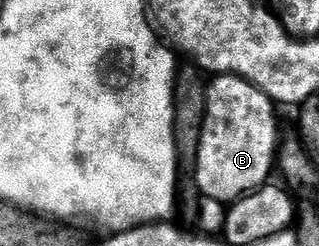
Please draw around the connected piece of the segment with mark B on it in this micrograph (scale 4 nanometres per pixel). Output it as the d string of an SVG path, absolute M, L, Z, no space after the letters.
M221 74L210 79L207 88L207 115L203 121L199 155L193 163L195 182L204 199L212 198L230 204L252 190L258 190L270 179L267 177L271 174L271 166L273 170L276 165L277 143L280 141L279 130L275 127L275 110L276 103L265 92L261 92L252 82L246 82L237 74Z

